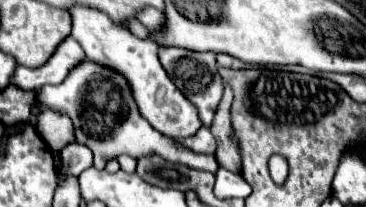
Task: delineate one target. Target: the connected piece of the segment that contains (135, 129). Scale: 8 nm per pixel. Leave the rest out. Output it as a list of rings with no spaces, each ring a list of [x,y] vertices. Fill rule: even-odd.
[[[83,59],[79,65],[75,65],[61,85],[47,85],[37,91],[37,111],[43,113],[47,109],[69,115],[75,127],[75,141],[93,151],[97,169],[103,169],[109,159],[117,159],[119,155],[129,155],[133,159],[159,155],[169,163],[181,163],[191,169],[203,169],[209,173],[215,173],[219,169],[215,155],[195,153],[179,141],[155,131],[141,117],[129,81],[121,73],[99,63],[91,63],[89,59]],[[99,101],[103,101],[103,105]],[[111,101],[117,101],[117,105],[111,105],[111,113],[107,113],[107,105]]]

